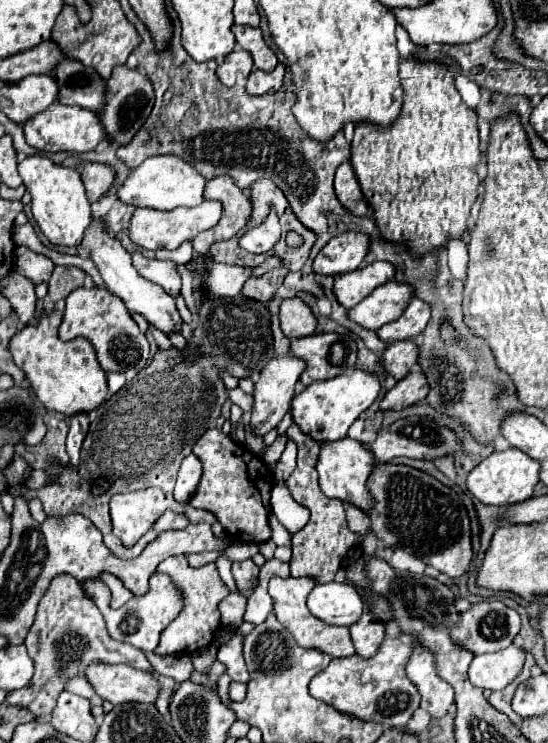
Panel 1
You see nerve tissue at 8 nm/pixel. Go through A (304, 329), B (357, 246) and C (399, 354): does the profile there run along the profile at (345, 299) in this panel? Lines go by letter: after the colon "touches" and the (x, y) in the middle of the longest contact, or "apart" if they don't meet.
A: apart
B: touches (349, 271)
C: apart

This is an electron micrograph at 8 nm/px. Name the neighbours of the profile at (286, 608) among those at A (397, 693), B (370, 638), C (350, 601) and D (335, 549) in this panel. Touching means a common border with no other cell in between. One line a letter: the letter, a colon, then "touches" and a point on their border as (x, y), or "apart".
A: touches (343, 657)
B: touches (351, 639)
C: touches (318, 617)
D: touches (305, 577)

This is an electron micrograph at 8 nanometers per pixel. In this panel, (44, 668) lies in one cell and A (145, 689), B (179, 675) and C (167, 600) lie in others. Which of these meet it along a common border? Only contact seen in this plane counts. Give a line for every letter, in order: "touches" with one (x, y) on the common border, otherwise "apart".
A: touches (118, 663)
B: touches (147, 660)
C: touches (107, 628)

